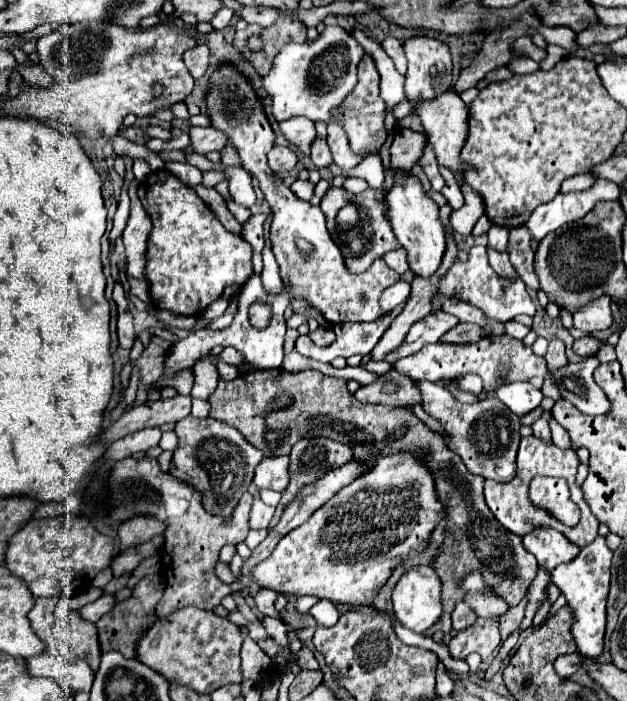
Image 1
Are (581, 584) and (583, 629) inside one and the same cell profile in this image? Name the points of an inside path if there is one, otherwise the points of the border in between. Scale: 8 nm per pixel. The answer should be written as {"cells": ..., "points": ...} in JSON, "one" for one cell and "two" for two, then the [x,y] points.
{"cells":"one","points":[[584,606]]}

